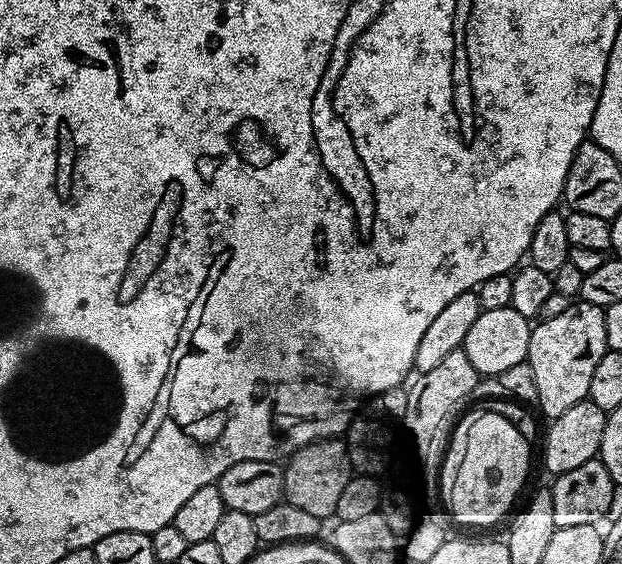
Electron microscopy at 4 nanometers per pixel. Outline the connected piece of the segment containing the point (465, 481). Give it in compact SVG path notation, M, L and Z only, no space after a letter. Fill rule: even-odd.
M492 411L465 418L459 425L459 433L463 436L463 446L452 451L452 458L444 459L443 474L439 477L443 501L463 525L495 525L512 512L511 504L527 481L532 446L505 416ZM454 460L459 461L456 473Z

